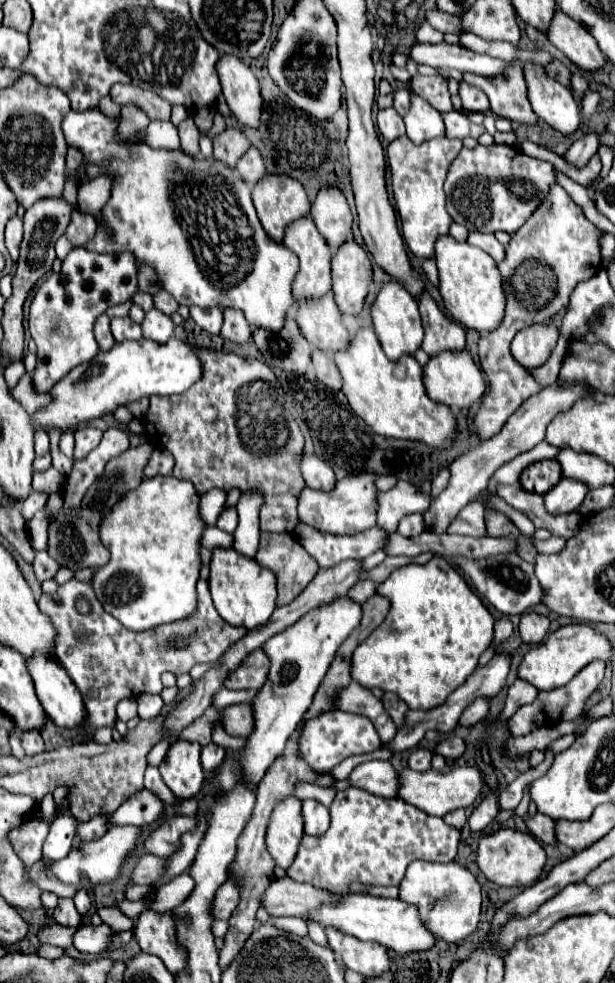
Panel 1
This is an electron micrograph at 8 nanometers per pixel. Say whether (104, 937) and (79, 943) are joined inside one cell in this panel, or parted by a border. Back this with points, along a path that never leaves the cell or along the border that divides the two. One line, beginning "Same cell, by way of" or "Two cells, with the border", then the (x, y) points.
Same cell, by way of (92, 943)

